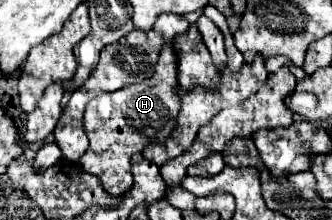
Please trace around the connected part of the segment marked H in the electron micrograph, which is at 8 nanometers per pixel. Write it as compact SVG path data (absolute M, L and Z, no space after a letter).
M172 44L164 46L160 52L160 60L156 64L156 72L152 78L124 86L112 94L100 94L90 100L84 112L84 128L90 140L90 148L80 158L80 166L98 176L104 190L110 196L124 194L130 186L130 158L142 152L150 144L164 144L172 130L174 122L180 114L182 98L178 92L178 54Z

